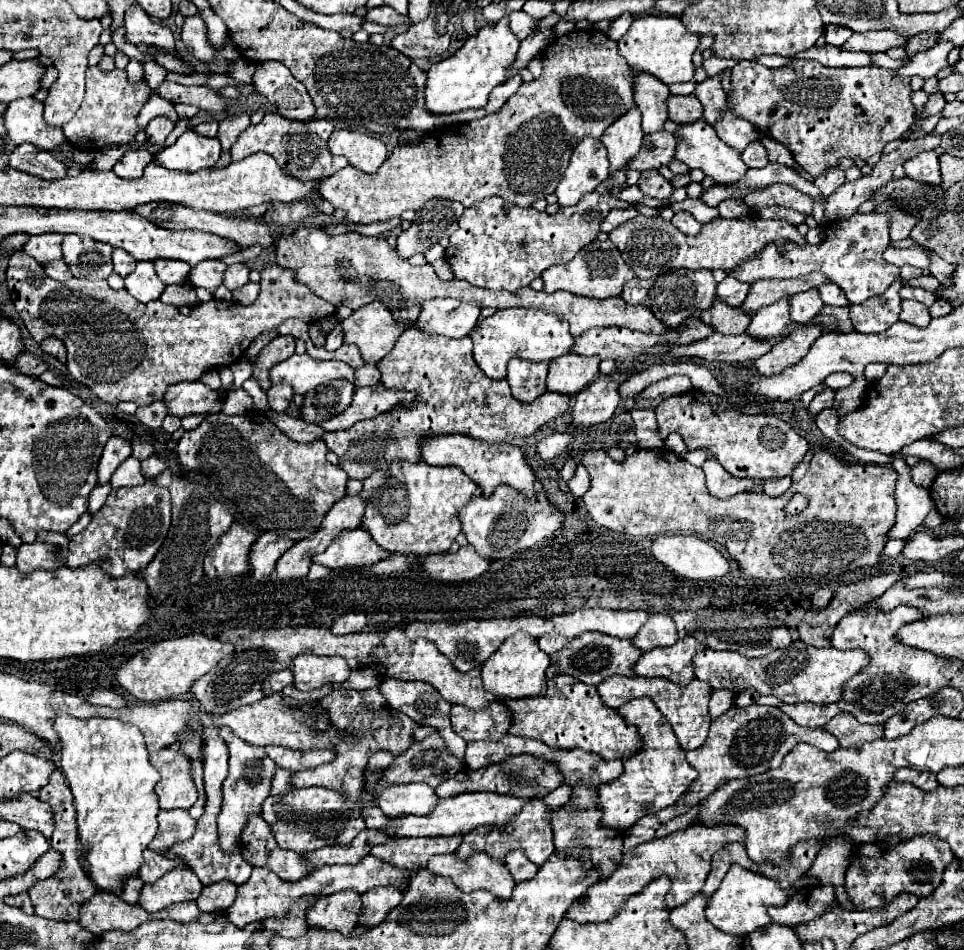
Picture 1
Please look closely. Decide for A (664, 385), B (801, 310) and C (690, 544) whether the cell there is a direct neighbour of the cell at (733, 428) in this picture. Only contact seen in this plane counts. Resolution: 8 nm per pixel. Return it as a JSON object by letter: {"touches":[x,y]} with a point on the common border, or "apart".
{"A":{"touches":[677,395]},"B":"apart","C":"apart"}

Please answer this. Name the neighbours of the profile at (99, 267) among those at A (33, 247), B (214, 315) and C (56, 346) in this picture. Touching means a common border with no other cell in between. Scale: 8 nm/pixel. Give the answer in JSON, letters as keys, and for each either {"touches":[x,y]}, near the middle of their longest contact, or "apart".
{"A":{"touches":[60,247]},"B":{"touches":[89,278]},"C":"apart"}

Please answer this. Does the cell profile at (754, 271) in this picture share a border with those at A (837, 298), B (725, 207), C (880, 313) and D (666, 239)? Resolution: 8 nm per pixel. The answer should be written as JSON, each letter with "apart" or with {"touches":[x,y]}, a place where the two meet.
{"A":{"touches":[841,289]},"B":"apart","C":{"touches":[875,295]},"D":{"touches":[765,248]}}

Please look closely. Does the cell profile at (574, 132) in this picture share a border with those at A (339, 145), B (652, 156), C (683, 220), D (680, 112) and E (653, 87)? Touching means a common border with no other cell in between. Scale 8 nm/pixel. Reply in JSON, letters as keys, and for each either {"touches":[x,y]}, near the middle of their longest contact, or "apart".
{"A":{"touches":[367,172]},"B":"apart","C":"apart","D":"apart","E":{"touches":[632,85]}}

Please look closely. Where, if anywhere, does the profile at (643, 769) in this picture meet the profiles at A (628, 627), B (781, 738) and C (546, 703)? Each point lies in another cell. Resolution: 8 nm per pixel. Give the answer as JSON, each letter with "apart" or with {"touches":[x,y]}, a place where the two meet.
{"A":"apart","B":{"touches":[687,788]},"C":{"touches":[636,732]}}

